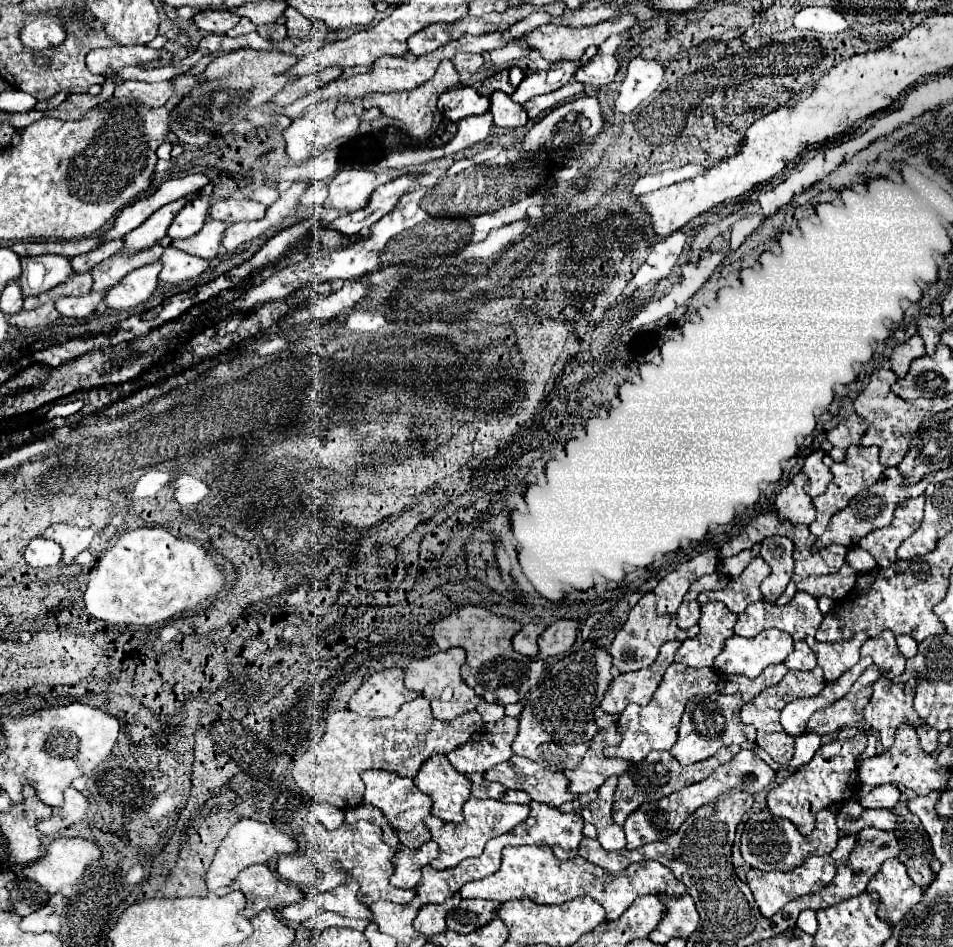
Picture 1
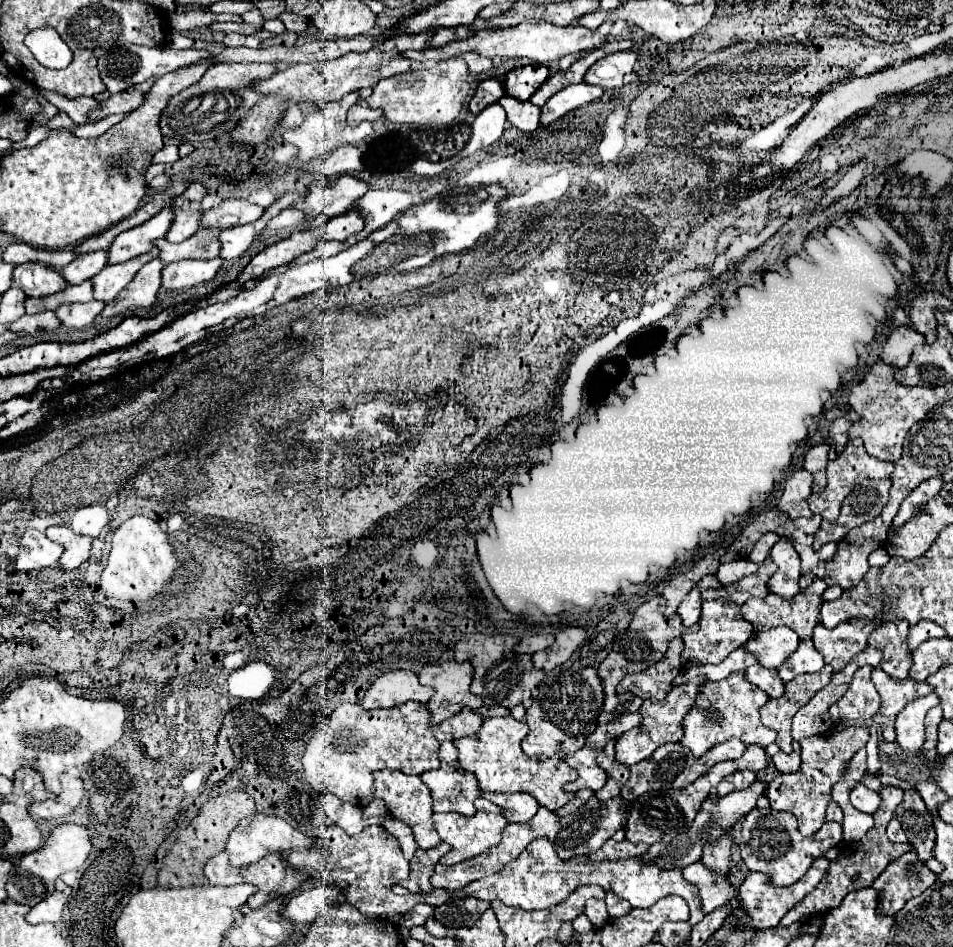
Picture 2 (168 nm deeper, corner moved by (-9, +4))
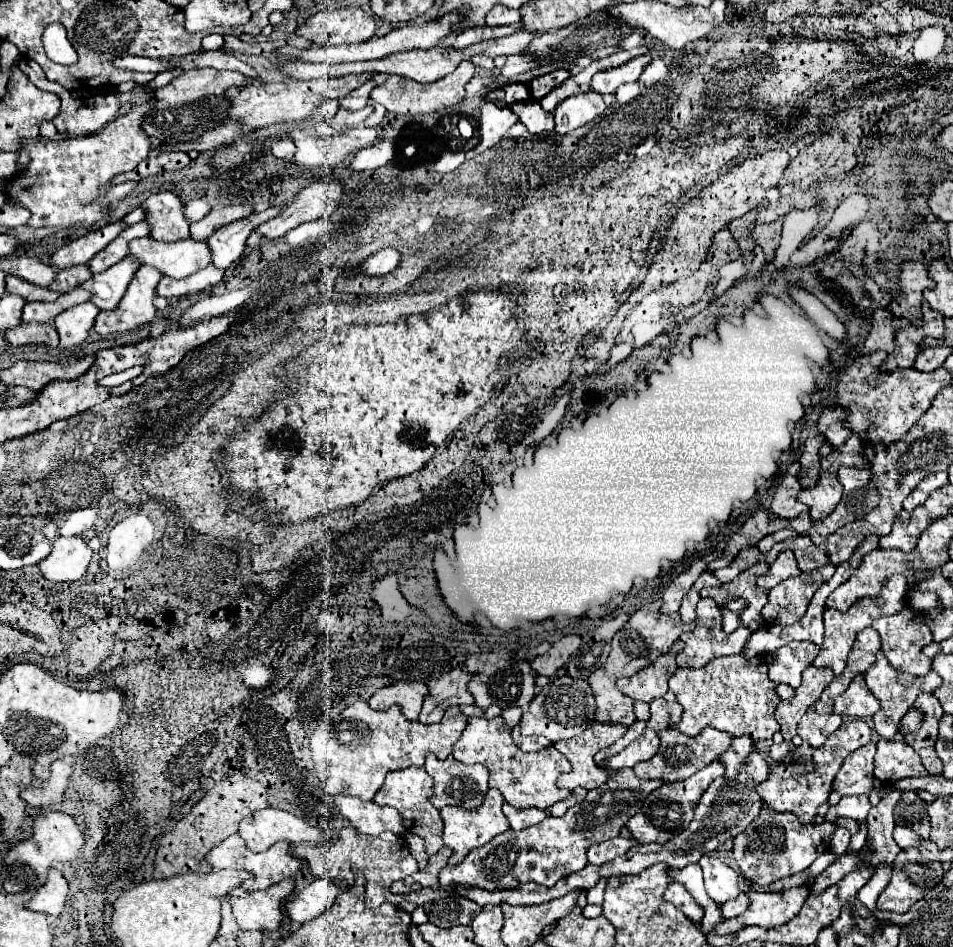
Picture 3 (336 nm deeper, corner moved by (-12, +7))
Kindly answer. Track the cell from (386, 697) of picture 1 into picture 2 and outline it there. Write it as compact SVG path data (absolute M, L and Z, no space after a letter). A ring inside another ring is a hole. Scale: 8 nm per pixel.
M389 671L381 675L373 687L365 693L363 707L397 707L407 701L415 701L425 705L433 695L431 687L423 687L415 673L411 671Z

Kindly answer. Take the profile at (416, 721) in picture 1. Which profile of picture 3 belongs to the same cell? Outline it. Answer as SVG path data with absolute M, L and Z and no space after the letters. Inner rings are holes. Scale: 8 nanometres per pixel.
M354 702L334 720L320 724L310 736L314 770L320 778L322 790L330 796L344 792L358 796L360 800L372 800L388 772L404 770L408 766L422 768L424 758L430 752L434 752L440 760L446 760L446 756L452 752L452 744L460 738L466 724L468 718L458 706L448 708L442 722L426 726L418 720L406 720L398 706L378 712L366 702Z

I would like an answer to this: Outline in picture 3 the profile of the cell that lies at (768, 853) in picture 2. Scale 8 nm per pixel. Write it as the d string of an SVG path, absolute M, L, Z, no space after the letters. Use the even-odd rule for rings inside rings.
M764 806L756 820L734 838L734 858L746 878L756 882L758 886L768 886L780 878L798 874L806 870L824 850L830 848L830 838L836 832L836 824L800 824L790 812L774 812Z

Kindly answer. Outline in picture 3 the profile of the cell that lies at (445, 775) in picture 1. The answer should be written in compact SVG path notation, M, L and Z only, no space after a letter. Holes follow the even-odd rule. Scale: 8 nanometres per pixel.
M428 754L426 772L434 778L434 796L430 802L438 810L444 806L476 810L488 790L488 768L482 764L462 764L454 756L438 760Z

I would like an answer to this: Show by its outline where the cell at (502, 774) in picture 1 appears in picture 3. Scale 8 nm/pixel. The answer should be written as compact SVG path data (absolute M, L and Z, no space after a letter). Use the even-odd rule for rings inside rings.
M468 718L468 726L462 732L460 740L452 748L452 756L464 764L484 764L490 770L490 788L498 788L508 804L514 806L536 806L548 810L552 804L564 800L568 790L560 790L556 780L560 774L570 772L568 760L554 748L548 746L538 754L522 752L512 742L512 726L504 722L504 718Z

